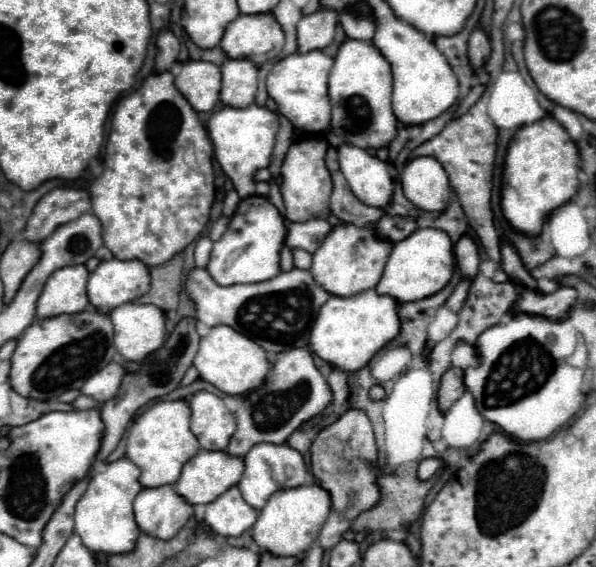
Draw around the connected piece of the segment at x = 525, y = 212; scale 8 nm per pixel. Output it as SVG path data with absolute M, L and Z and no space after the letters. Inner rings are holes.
M546 116L522 126L508 144L502 174L502 212L510 226L526 236L538 236L546 218L578 192L578 148L568 132Z

